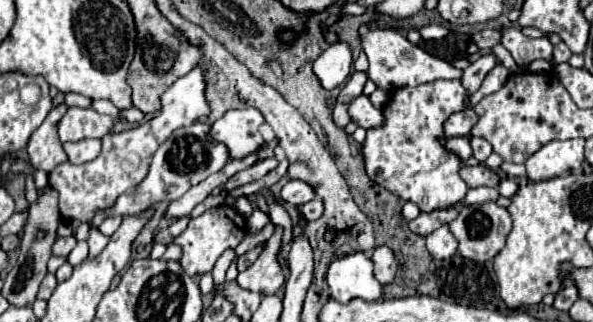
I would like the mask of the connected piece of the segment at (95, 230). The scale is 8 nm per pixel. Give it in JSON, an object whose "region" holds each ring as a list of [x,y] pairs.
{"region":[[[91,227],[89,239],[87,239],[87,243],[89,243],[89,259],[93,259],[95,255],[99,255],[99,253],[105,249],[105,241],[107,241],[107,239],[109,239],[109,237],[103,235],[103,233],[99,231],[99,227]]]}

